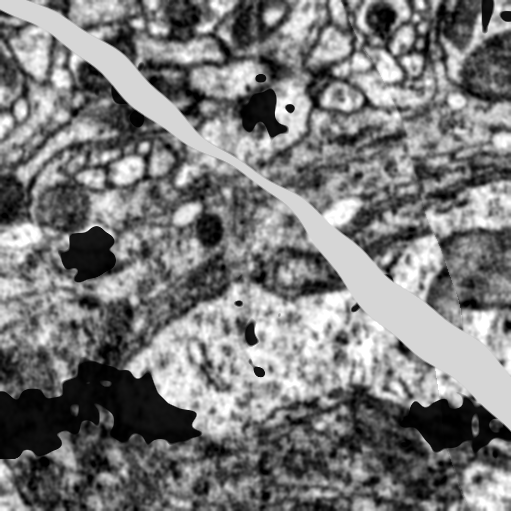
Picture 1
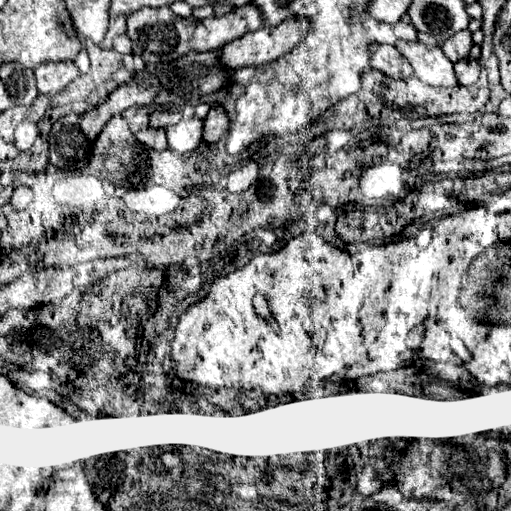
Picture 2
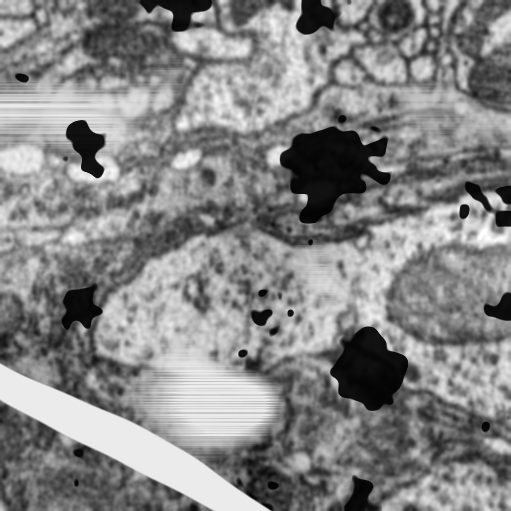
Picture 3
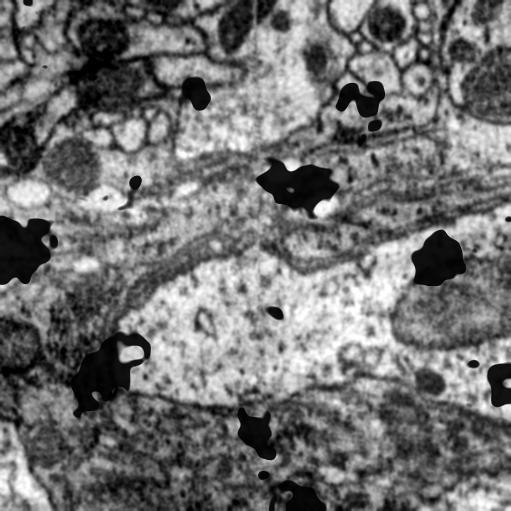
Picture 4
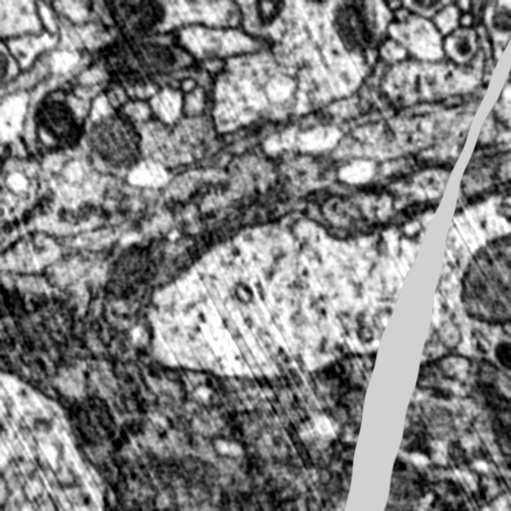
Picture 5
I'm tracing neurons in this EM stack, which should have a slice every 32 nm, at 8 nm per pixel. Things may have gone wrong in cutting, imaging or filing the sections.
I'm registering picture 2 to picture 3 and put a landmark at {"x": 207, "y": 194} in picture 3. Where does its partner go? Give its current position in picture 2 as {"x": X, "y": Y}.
{"x": 265, "y": 208}

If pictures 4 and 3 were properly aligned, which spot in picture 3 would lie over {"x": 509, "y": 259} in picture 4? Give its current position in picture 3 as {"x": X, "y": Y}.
{"x": 501, "y": 248}

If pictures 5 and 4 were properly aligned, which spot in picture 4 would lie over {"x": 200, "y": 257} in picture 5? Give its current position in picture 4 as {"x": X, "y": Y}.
{"x": 157, "y": 284}

